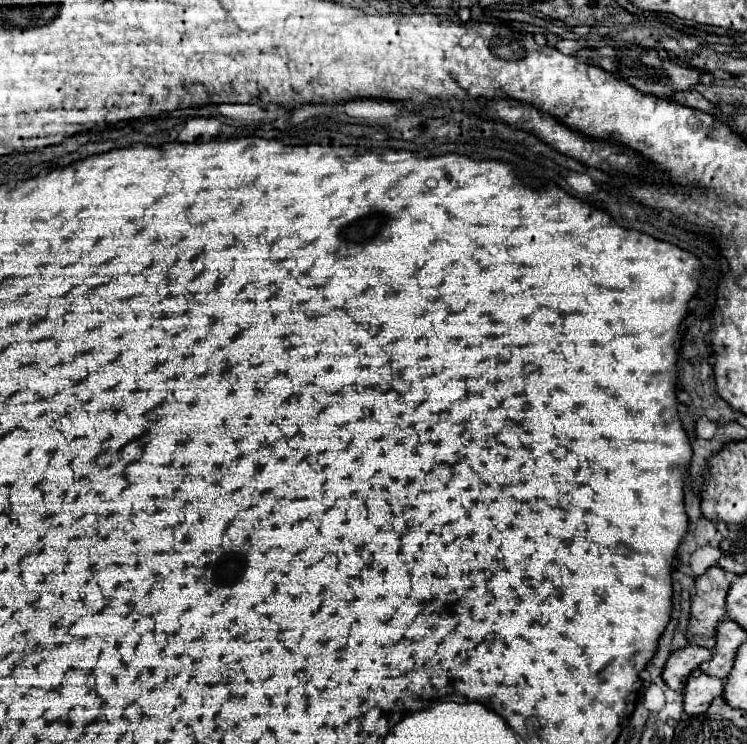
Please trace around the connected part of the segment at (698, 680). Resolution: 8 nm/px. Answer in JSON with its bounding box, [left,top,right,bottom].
[683,670,723,716]

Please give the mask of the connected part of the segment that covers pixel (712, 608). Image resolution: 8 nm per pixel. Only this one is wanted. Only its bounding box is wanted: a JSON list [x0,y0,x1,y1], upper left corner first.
[685,566,729,646]

